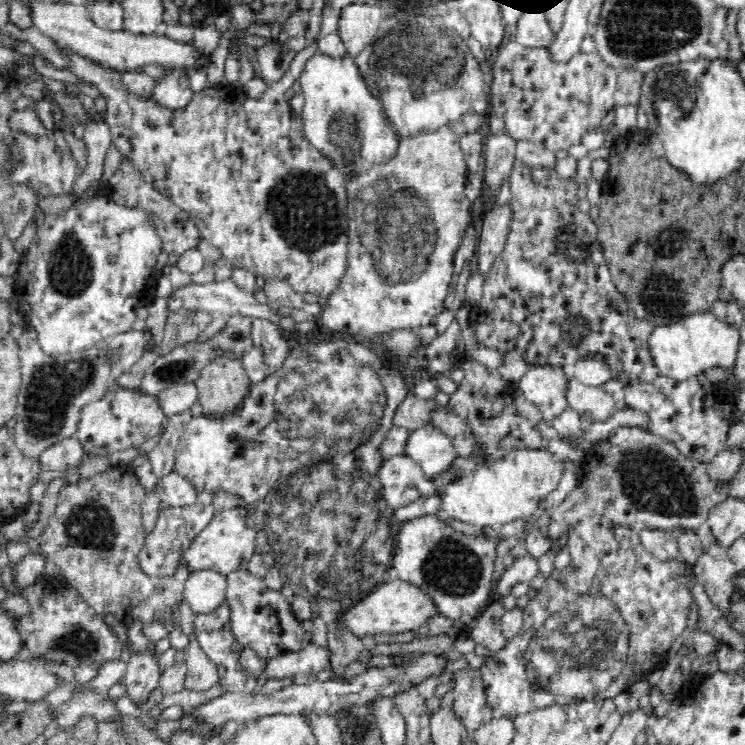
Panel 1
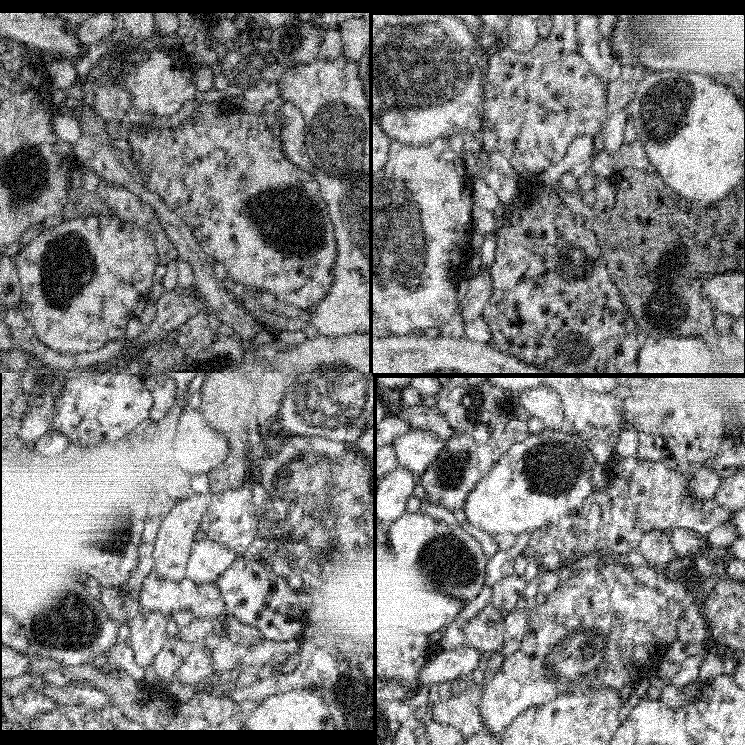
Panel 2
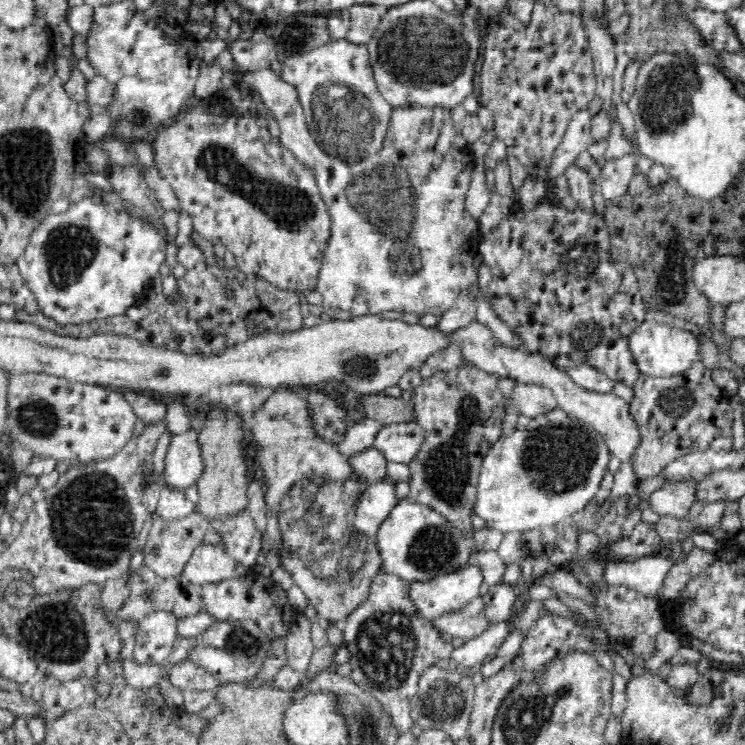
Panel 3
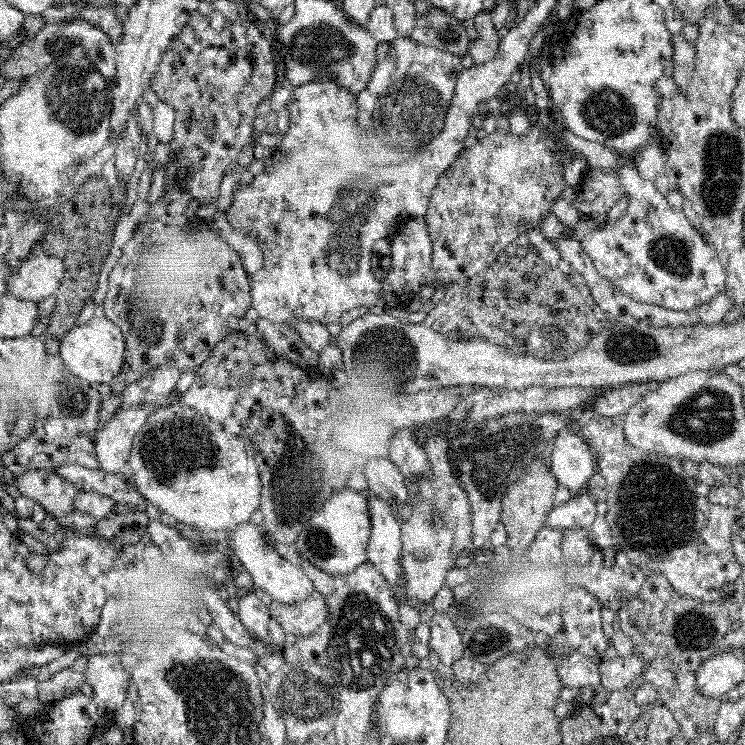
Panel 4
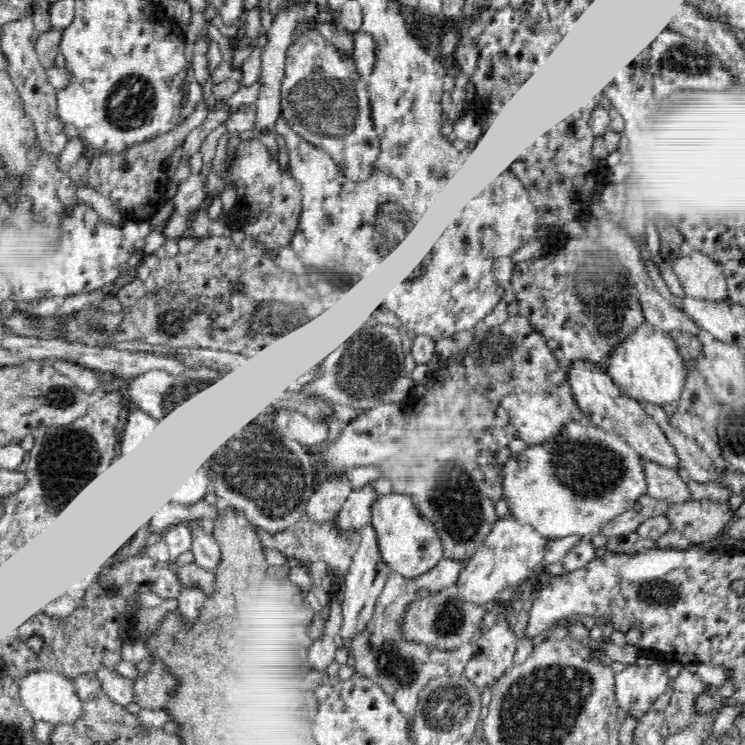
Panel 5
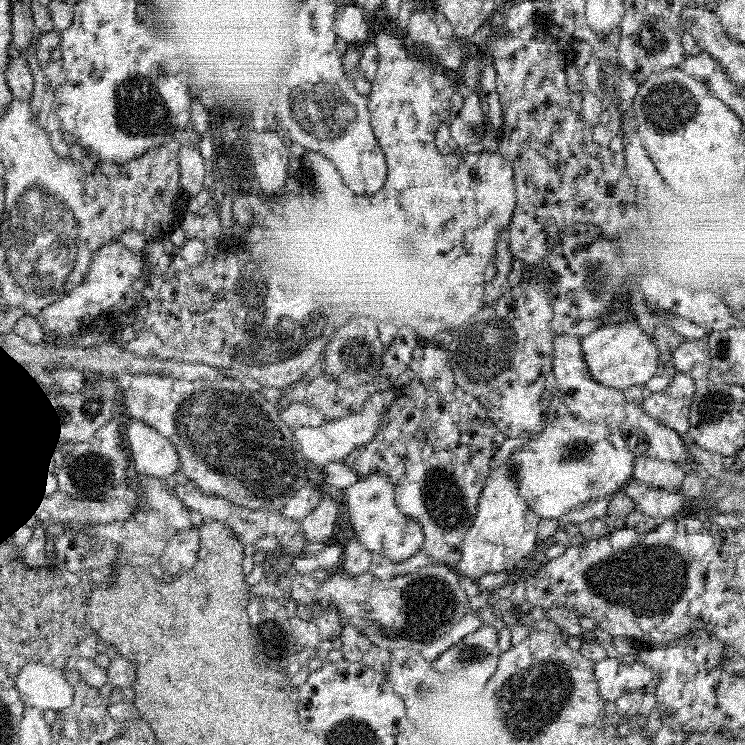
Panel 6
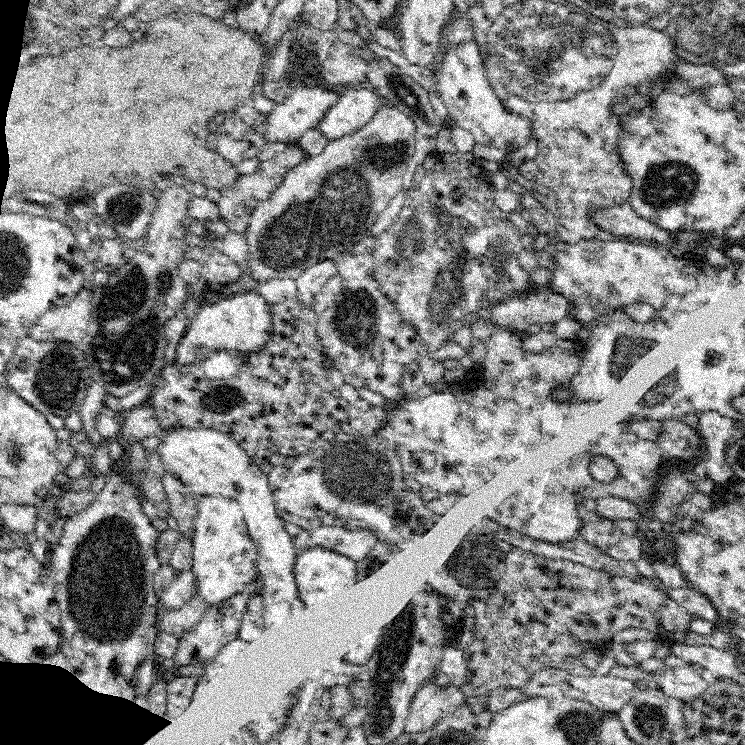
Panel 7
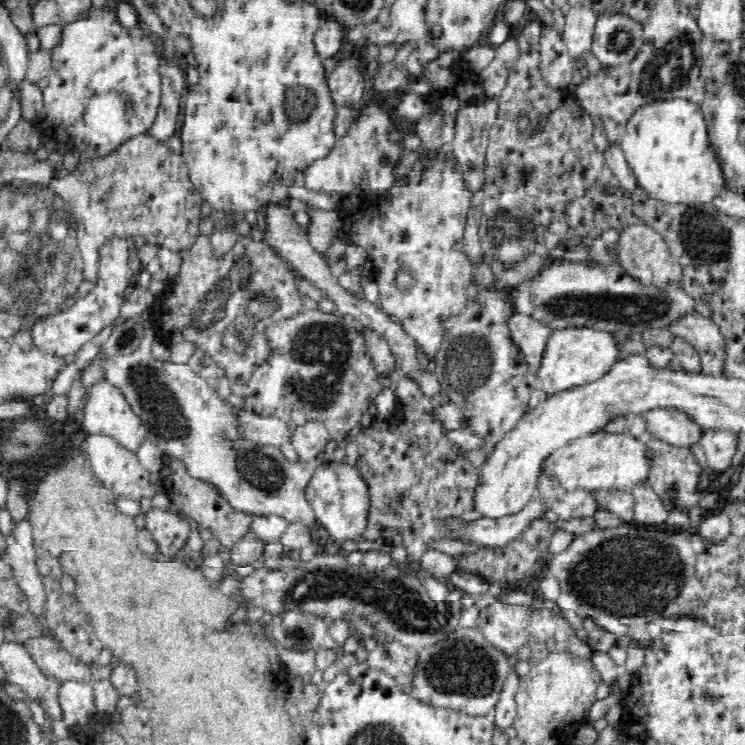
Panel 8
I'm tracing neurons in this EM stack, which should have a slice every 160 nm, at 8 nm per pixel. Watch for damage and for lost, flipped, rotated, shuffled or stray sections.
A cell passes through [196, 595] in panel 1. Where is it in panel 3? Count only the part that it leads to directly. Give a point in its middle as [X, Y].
[209, 563]

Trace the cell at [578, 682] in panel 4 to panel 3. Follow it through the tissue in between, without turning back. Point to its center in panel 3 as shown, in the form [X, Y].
[183, 676]

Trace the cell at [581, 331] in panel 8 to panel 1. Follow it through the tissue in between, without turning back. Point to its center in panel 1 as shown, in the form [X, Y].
[681, 351]

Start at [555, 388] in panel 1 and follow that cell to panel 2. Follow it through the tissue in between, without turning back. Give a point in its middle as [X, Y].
[542, 404]

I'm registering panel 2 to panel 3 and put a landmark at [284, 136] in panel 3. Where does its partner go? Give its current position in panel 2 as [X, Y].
[280, 148]

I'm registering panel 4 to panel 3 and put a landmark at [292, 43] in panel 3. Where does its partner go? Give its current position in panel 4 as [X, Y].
[452, 43]

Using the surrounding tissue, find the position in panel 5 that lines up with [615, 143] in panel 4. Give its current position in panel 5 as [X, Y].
[123, 137]

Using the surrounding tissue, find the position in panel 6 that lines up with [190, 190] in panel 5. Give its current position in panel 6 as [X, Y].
[199, 199]

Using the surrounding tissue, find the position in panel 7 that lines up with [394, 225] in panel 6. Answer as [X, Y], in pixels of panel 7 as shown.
[506, 415]

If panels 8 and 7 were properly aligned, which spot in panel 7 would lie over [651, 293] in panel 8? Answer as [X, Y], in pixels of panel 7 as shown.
[403, 695]

